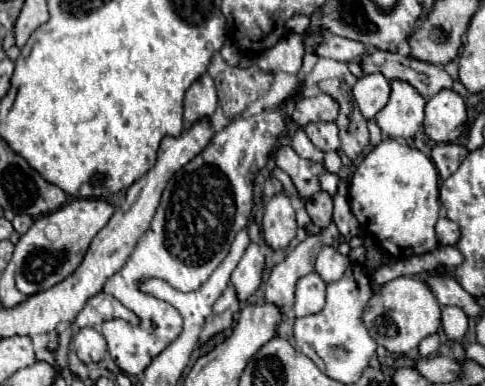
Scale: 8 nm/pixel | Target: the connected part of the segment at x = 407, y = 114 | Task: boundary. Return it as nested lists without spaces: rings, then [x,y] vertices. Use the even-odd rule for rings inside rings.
[[[391,82],[391,96],[387,106],[375,116],[381,134],[389,138],[411,140],[423,124],[425,98],[407,82]]]

